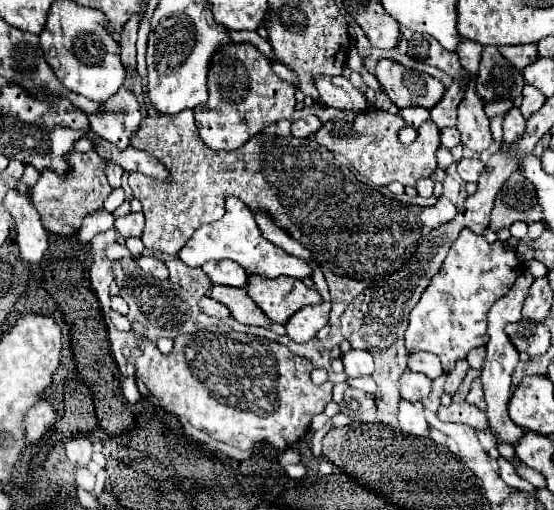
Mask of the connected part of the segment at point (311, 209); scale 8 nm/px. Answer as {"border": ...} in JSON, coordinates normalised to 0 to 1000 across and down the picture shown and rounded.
{"border":[[[330,216],[330,220],[323,220],[323,224],[316,224],[316,227],[305,227],[305,224],[287,224],[287,227],[280,227],[280,231],[273,231],[273,227],[262,227],[262,231],[258,231],[258,239],[255,239],[255,247],[251,247],[251,255],[247,255],[247,259],[244,259],[244,263],[240,263],[240,271],[236,271],[236,286],[244,286],[244,290],[251,290],[251,294],[262,294],[262,298],[269,298],[269,302],[273,302],[273,306],[280,306],[280,310],[283,310],[283,314],[287,314],[287,318],[294,318],[294,325],[298,325],[298,329],[301,329],[301,333],[305,333],[305,353],[301,353],[301,357],[287,357],[287,353],[280,353],[280,349],[265,349],[265,345],[262,345],[262,341],[251,341],[251,337],[240,337],[240,341],[233,341],[233,365],[236,365],[236,373],[240,373],[240,384],[244,384],[244,388],[247,388],[247,392],[251,392],[251,396],[255,396],[255,400],[258,400],[258,420],[262,420],[262,451],[258,451],[258,463],[255,463],[255,471],[258,471],[258,478],[262,478],[262,482],[265,482],[265,486],[276,486],[276,490],[287,490],[287,494],[301,494],[301,498],[319,498],[319,494],[323,494],[323,490],[327,490],[327,486],[330,486],[330,482],[334,482],[334,478],[338,478],[338,475],[341,475],[341,471],[345,471],[345,459],[348,459],[348,455],[352,455],[352,451],[356,451],[356,447],[359,447],[359,443],[366,443],[366,439],[377,439],[377,435],[388,435],[388,431],[395,431],[395,427],[399,427],[399,424],[403,424],[403,420],[406,420],[406,392],[410,392],[410,388],[413,388],[413,384],[424,384],[424,388],[431,388],[431,392],[439,392],[439,400],[442,400],[442,404],[446,404],[446,408],[449,408],[449,412],[457,412],[457,420],[464,420],[464,416],[475,416],[475,420],[478,420],[478,424],[482,424],[482,427],[489,427],[489,431],[493,431],[493,435],[496,435],[496,439],[500,439],[500,443],[504,443],[504,447],[507,447],[507,451],[511,451],[511,455],[518,455],[518,459],[522,459],[522,463],[525,463],[525,467],[532,467],[532,471],[536,471],[536,475],[543,475],[543,478],[547,478],[547,482],[551,482],[551,486],[554,486],[554,490],[558,490],[558,494],[561,494],[561,498],[565,498],[565,506],[572,506],[572,510],[576,510],[576,518],[579,518],[579,525],[583,525],[583,537],[587,537],[587,549],[590,549],[590,557],[594,557],[594,576],[597,576],[597,592],[599,592],[599,606],[597,606],[597,610],[596,610],[596,618],[594,618],[594,639],[596,639],[596,641],[597,641],[597,647],[596,647],[596,653],[594,653],[594,657],[592,657],[592,659],[590,659],[590,661],[588,661],[588,665],[583,665],[583,671],[587,671],[587,667],[590,667],[590,663],[594,663],[594,659],[605,659],[605,663],[608,663],[608,667],[612,667],[612,671],[601,671],[601,678],[612,678],[612,676],[614,676],[614,675],[616,675],[616,671],[619,671],[619,669],[621,669],[621,667],[623,667],[623,665],[621,665],[621,661],[619,661],[619,659],[617,659],[617,653],[616,653],[616,631],[614,631],[614,622],[616,622],[616,618],[617,618],[617,616],[619,616],[619,612],[621,612],[621,610],[623,610],[623,606],[625,606],[625,600],[626,600],[626,596],[630,596],[630,592],[634,592],[634,588],[637,588],[637,584],[644,584],[644,580],[648,580],[648,576],[652,576],[652,573],[655,573],[655,569],[659,569],[659,565],[662,565],[662,557],[659,557],[659,553],[677,553],[677,549],[684,549],[684,545],[699,545],[699,537],[709,537],[709,533],[713,533],[713,529],[720,529],[720,525],[724,525],[724,522],[727,522],[727,518],[731,518],[731,514],[738,514],[738,510],[742,510],[742,506],[745,506],[745,498],[749,498],[749,490],[753,490],[753,482],[756,482],[756,471],[760,471],[760,467],[767,467],[767,463],[771,463],[771,459],[778,459],[778,451],[785,451],[785,447],[792,447],[792,443],[796,443],[796,439],[800,439],[800,435],[814,435],[814,431],[818,431],[818,427],[821,427],[821,420],[825,420],[825,408],[821,408],[821,400],[814,400],[814,396],[810,396],[810,392],[807,392],[807,388],[792,388],[792,396],[789,396],[789,400],[785,400],[785,404],[778,404],[778,408],[756,408],[756,404],[742,404],[742,400],[727,400],[727,396],[720,396],[720,392],[713,392],[713,388],[699,388],[699,384],[691,384],[691,380],[688,380],[688,376],[681,376],[681,373],[673,373],[673,369],[670,369],[670,365],[662,365],[662,361],[655,361],[655,357],[648,357],[648,353],[644,353],[644,345],[641,345],[641,341],[637,341],[637,333],[634,333],[634,329],[630,329],[630,325],[626,325],[626,322],[616,322],[616,318],[612,318],[612,314],[608,314],[608,310],[605,310],[605,302],[601,302],[601,298],[594,298],[594,294],[590,294],[590,290],[583,290],[583,286],[579,286],[579,282],[576,282],[576,278],[569,278],[569,275],[554,275],[554,271],[532,271],[532,267],[514,267],[514,271],[511,271],[511,267],[486,267],[486,263],[464,263],[464,267],[457,267],[457,271],[453,271],[453,275],[449,275],[449,278],[446,278],[446,282],[442,282],[442,286],[439,286],[439,290],[428,290],[428,294],[417,294],[417,298],[406,298],[406,294],[381,294],[381,290],[377,290],[377,286],[374,286],[374,282],[366,282],[366,275],[363,275],[363,271],[359,271],[359,259],[356,259],[356,247],[352,247],[352,235],[348,235],[348,216]]]}

